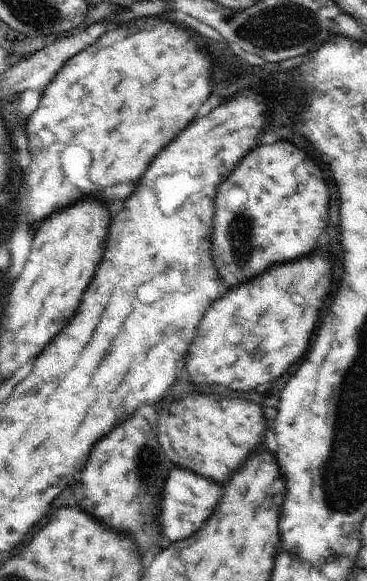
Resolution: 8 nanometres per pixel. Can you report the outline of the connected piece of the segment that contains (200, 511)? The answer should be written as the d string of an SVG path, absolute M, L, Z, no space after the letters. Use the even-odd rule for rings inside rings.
M173 463L163 487L163 499L161 499L161 515L159 515L159 525L163 527L161 533L171 539L171 543L181 541L191 537L197 529L201 529L201 525L211 517L211 513L217 507L217 501L221 499L223 491L217 483L203 479L199 475L195 475L191 469L179 467Z

